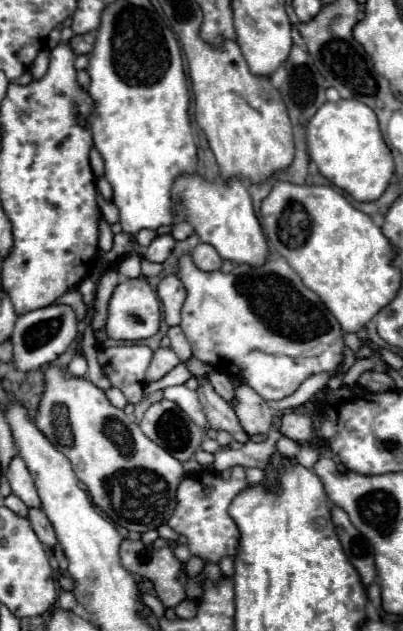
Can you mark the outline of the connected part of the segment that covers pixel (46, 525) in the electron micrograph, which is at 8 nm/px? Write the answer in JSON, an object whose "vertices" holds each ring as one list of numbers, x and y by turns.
{"vertices":[[31,508,29,510,29,522,37,534,37,538,41,540,41,544,45,544,47,548,51,548,57,554,61,554,61,548,59,548,59,542,57,542,57,536,55,536,55,530,51,526,51,522,47,520,45,512,43,510,35,510]]}

